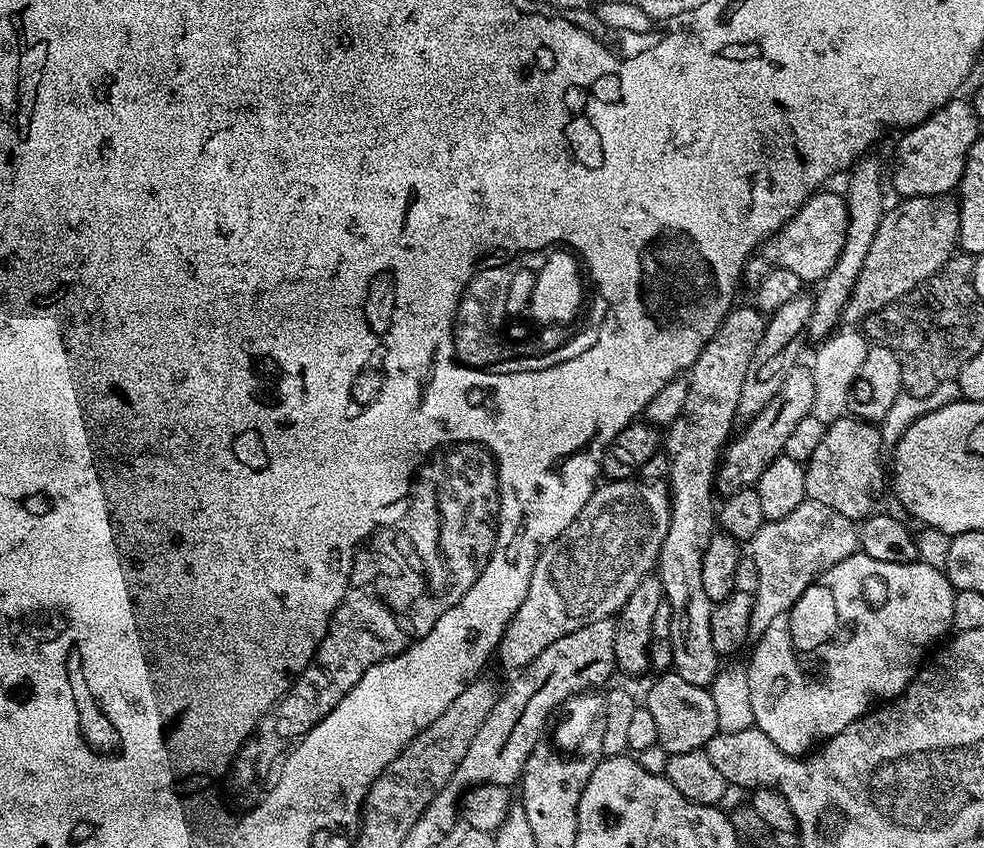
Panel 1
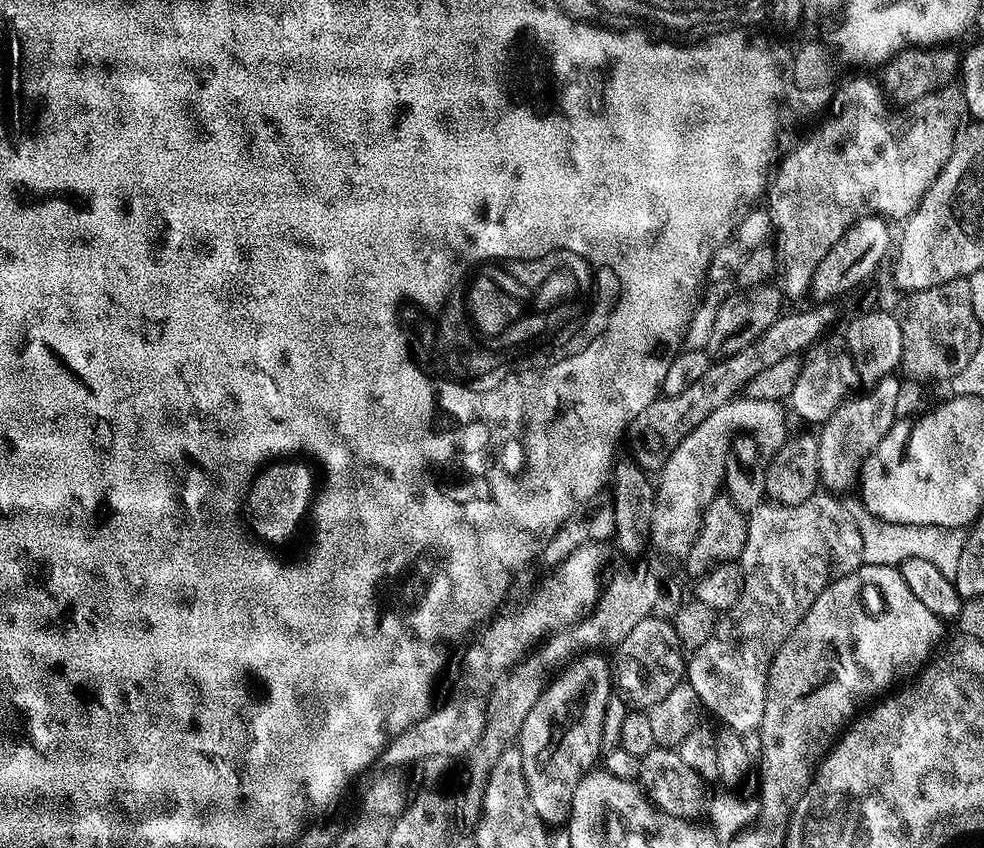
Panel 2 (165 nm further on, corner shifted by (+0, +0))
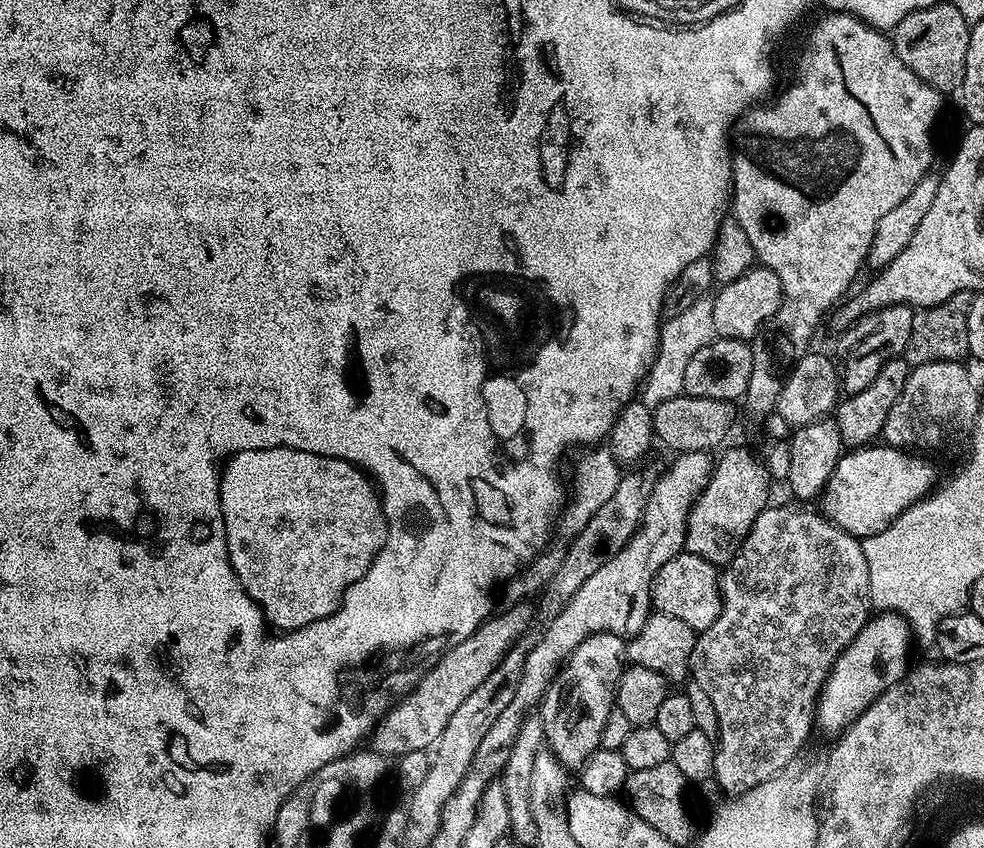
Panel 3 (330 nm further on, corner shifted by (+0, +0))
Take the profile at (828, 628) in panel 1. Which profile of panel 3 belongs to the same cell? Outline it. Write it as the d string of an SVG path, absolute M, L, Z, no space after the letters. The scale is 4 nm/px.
M887 610L881 611L880 616L868 620L860 628L860 633L849 642L839 655L822 684L822 691L818 697L818 720L830 727L839 729L847 725L850 720L848 712L855 713L861 707L862 700L859 700L852 691L856 688L856 679L860 672L868 672L880 659L896 660L908 648L908 636L910 629L907 621L903 620L896 612Z

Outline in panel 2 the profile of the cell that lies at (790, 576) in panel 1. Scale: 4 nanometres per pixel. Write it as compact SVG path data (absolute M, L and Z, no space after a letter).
M817 494L806 498L806 502L798 502L798 506L765 502L748 516L746 546L738 561L743 576L740 597L717 619L716 629L710 638L691 653L686 664L687 683L694 686L701 705L707 711L709 708L721 720L721 725L735 732L748 734L759 729L766 710L768 675L776 652L799 626L801 618L808 613L824 588L864 563L857 517L852 517L851 510L840 500L843 499L832 494Z

